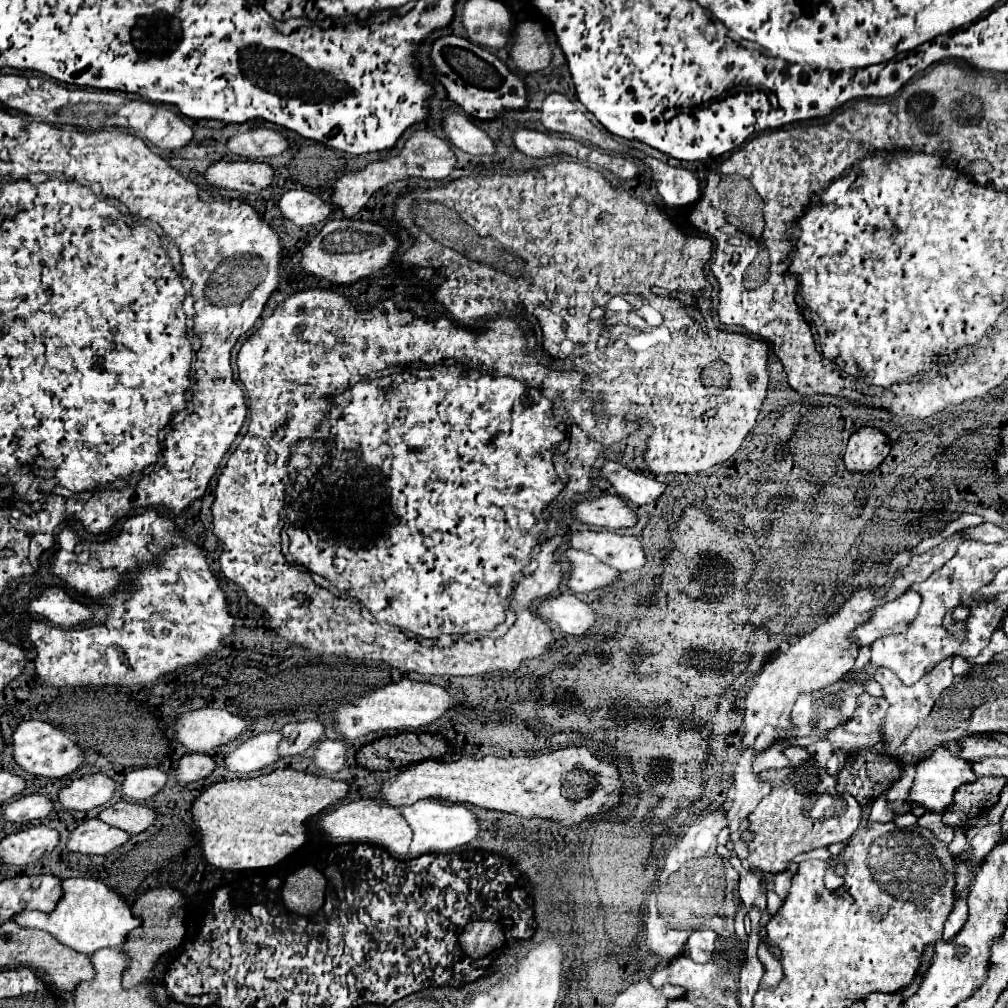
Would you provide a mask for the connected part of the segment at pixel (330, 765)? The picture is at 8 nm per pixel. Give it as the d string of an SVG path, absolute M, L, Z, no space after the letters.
M326 739L318 743L318 749L312 757L312 761L316 763L318 769L328 771L328 773L336 773L344 767L346 763L346 743L342 743L342 739Z

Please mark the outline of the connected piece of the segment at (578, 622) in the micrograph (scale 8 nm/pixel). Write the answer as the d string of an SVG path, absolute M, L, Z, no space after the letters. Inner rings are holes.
M564 593L552 599L544 599L536 611L542 619L556 623L568 635L586 635L594 623L596 613L578 597Z

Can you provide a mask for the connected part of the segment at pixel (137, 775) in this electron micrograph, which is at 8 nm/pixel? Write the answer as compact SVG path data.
M146 767L146 769L130 771L126 775L126 781L120 785L120 791L130 801L146 801L156 793L160 793L166 781L168 781L168 773L156 767Z

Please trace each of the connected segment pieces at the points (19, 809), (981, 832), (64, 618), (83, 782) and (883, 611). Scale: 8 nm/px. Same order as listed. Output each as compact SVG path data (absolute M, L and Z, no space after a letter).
M28 795L10 801L4 807L4 817L12 823L30 823L34 819L46 819L54 811L54 801L46 795Z
M984 825L980 829L970 829L966 833L978 855L988 855L988 851L1000 843L1000 825Z
M44 587L42 595L28 603L28 615L40 615L60 627L76 627L94 617L88 607L70 597L62 587Z
M104 773L86 775L72 781L60 791L60 803L66 809L90 811L94 807L100 807L112 801L116 795L116 789L118 789L118 783Z
M910 589L896 601L878 607L872 613L872 619L864 627L856 629L856 641L860 641L862 645L872 645L880 637L904 633L912 619L916 617L920 601L922 601L920 593Z

